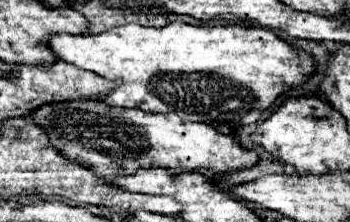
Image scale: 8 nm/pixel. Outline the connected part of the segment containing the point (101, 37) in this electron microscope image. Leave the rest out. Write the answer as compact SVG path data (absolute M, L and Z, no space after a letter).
M174 21L162 29L142 25L122 25L98 35L70 35L54 33L46 41L56 57L74 63L76 67L94 71L96 75L118 83L110 93L100 95L100 101L112 107L138 107L154 113L174 111L180 119L208 123L220 133L234 133L236 127L248 125L260 119L260 113L268 109L276 97L294 85L300 85L306 75L312 73L312 59L300 49L290 47L278 35L264 27L194 27L182 21Z

